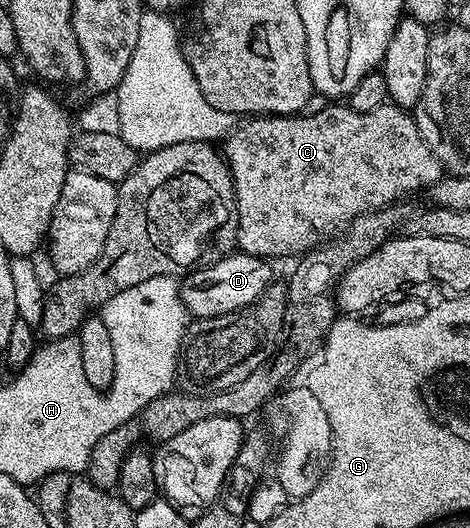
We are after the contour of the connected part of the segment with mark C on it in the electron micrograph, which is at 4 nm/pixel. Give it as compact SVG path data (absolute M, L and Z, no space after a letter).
M328 104L325 110L316 110L313 114L301 112L291 116L252 116L241 121L236 129L223 139L222 153L228 170L232 174L232 183L236 189L236 228L234 242L246 254L253 254L265 260L272 258L288 258L291 254L307 255L309 251L317 249L321 244L327 243L337 234L348 229L354 219L369 212L380 212L391 207L392 202L404 198L407 194L416 194L427 191L442 177L442 167L434 156L434 152L422 140L422 132L418 128L415 117L407 109L385 104L374 112L354 112L347 104Z

